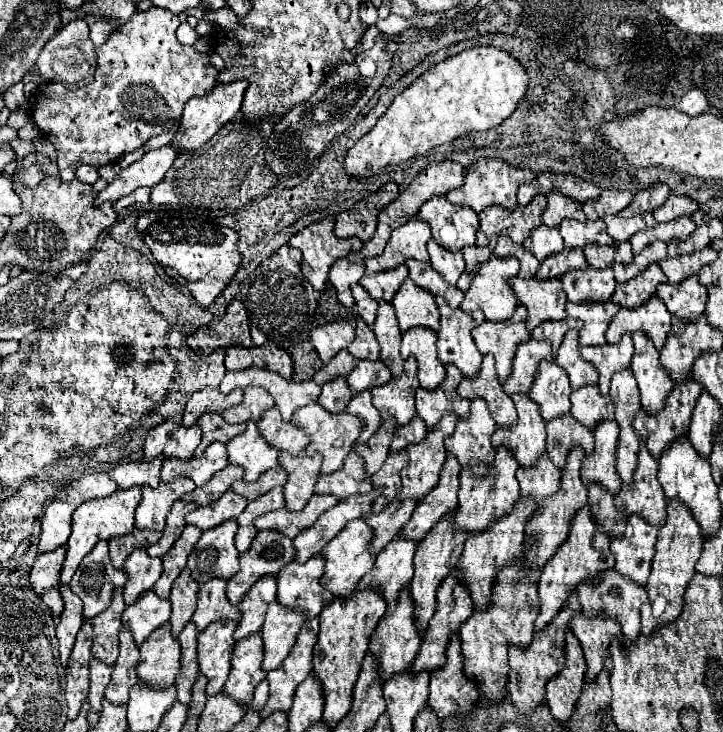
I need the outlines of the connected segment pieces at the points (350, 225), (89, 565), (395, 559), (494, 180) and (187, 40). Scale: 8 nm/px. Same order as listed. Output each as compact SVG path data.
M390 179L384 181L376 191L360 199L354 207L334 215L334 233L340 239L346 239L346 237L358 237L362 241L372 239L380 209L386 207L396 197L398 197L398 185Z
M108 541L96 543L96 547L82 559L76 575L70 581L70 589L84 603L84 617L92 619L102 613L112 599L114 589L124 587L128 575L116 569L108 555Z
M394 537L384 547L384 551L378 553L372 571L368 575L364 575L364 579L360 579L360 589L372 587L372 589L382 591L382 595L388 603L388 611L392 611L400 589L414 575L416 547L418 547L418 543L412 539Z
M480 159L470 169L466 169L464 185L458 187L458 189L448 191L446 199L450 203L456 203L456 205L466 205L466 207L474 209L476 213L480 213L482 209L486 209L490 205L500 205L500 207L506 207L506 209L514 209L518 205L516 203L518 185L520 183L530 183L534 177L536 177L534 171L514 167L514 165L506 163L504 159Z
M184 21L180 27L178 27L178 39L184 43L184 45L194 45L198 39L200 39L200 35L198 35L198 31L188 23L188 21Z

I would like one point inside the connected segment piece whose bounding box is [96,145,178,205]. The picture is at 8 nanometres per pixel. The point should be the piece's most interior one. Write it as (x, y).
(151, 169)

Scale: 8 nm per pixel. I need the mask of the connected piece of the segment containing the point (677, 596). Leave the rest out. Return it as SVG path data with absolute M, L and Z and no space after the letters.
M680 499L668 501L668 517L664 527L658 531L658 541L656 541L656 555L652 559L652 573L648 579L648 598L649 601L642 605L642 633L650 635L658 625L672 623L682 611L684 605L684 589L688 587L694 567L700 559L702 551L702 531L700 523L694 519L690 507L682 503Z

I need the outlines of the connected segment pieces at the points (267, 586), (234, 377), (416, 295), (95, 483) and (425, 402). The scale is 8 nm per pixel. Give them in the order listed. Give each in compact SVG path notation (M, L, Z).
M264 575L250 587L248 595L244 595L242 603L238 605L242 611L242 619L240 619L240 625L234 633L236 641L262 629L266 609L272 601L276 601L276 577Z
M248 367L242 371L226 371L218 389L222 393L230 393L236 387L244 389L248 385L264 387L274 397L276 407L280 409L284 421L290 421L292 413L298 407L302 407L310 401L316 401L322 391L322 385L314 383L312 379L296 383L296 381L288 381L288 379L280 377L278 373L272 373L268 369L256 369L256 367Z
M410 277L404 279L400 289L396 291L392 305L396 309L400 331L408 331L412 327L428 327L438 331L440 313L434 303L434 295L416 285Z
M108 471L100 473L88 473L80 479L66 485L56 499L46 507L46 513L42 517L42 533L40 533L40 553L54 551L56 547L64 545L70 537L70 519L74 509L84 503L98 497L108 497L116 493L116 481L108 477Z
M448 363L446 379L436 389L416 389L416 411L428 429L432 429L446 411L454 411L458 417L468 417L470 399L462 399L456 391L460 379L462 373L452 363Z

